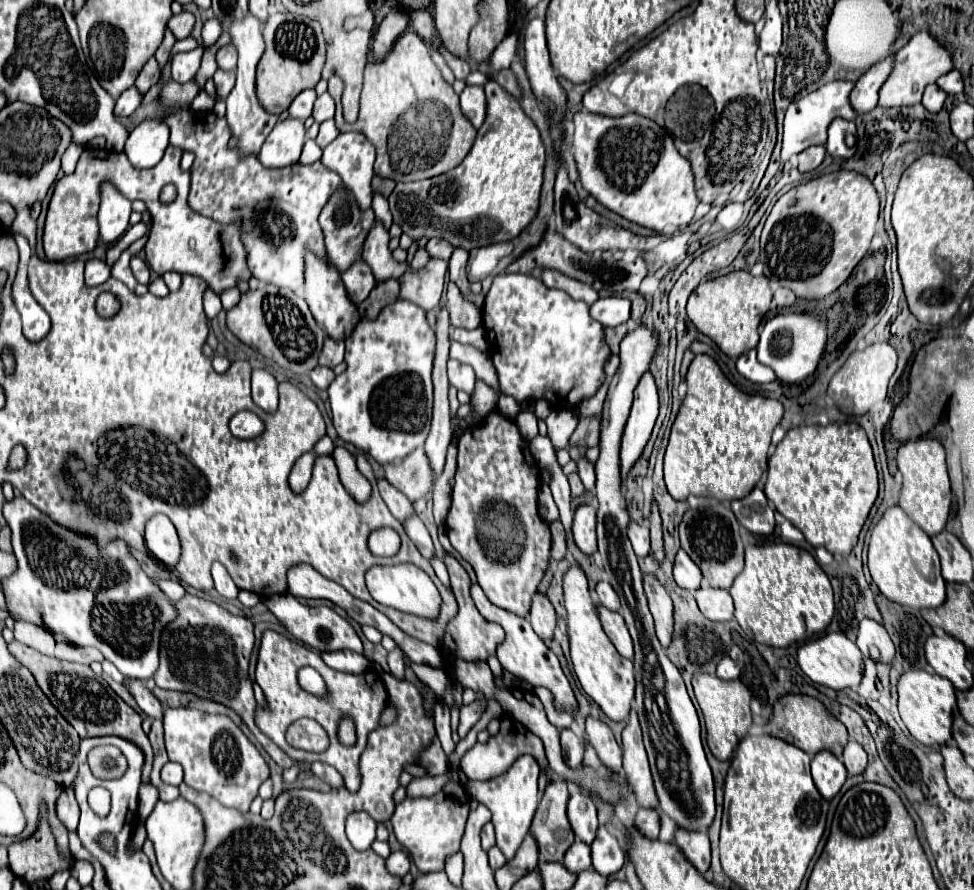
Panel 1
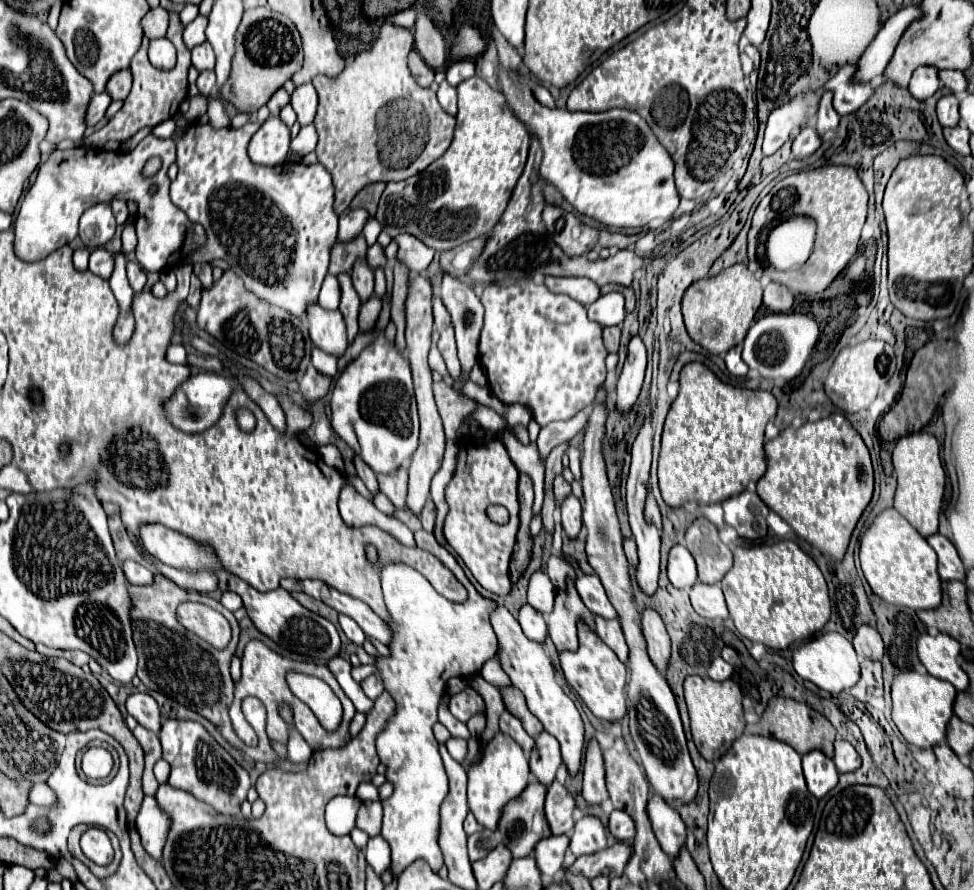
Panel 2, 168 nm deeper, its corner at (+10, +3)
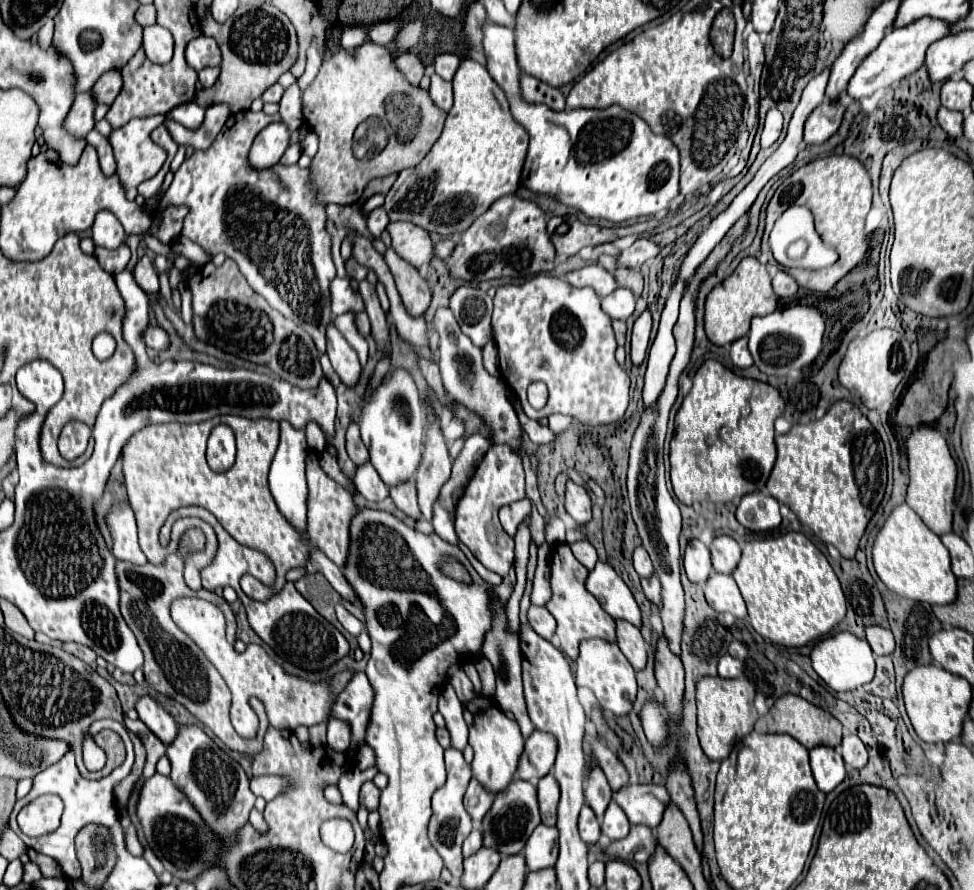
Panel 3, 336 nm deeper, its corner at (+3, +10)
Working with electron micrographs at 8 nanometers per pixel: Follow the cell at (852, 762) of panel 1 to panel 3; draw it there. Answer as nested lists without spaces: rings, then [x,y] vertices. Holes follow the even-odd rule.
[[[846,734],[842,740],[842,758],[846,762],[846,768],[864,768],[868,762],[868,752],[866,746],[856,738],[854,734]]]

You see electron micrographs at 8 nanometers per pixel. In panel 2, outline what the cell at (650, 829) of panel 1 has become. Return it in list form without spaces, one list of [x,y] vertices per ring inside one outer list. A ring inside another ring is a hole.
[[[613,811],[609,815],[609,827],[607,829],[619,841],[631,841],[635,837],[635,823],[631,821],[631,817],[627,817],[627,813]]]

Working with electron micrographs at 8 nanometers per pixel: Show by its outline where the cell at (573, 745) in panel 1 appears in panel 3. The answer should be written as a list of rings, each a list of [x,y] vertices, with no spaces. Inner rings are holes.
[[[534,730],[534,734],[526,740],[524,754],[520,758],[518,778],[538,784],[538,780],[550,772],[550,766],[554,766],[556,746],[558,742],[554,742],[552,734],[542,734],[542,730]]]

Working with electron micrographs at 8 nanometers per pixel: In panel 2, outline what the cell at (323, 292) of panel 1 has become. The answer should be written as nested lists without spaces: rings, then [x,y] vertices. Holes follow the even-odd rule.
[[[311,305],[311,309],[307,309],[307,321],[315,347],[339,359],[349,345],[343,315],[339,311],[327,311],[319,305]]]

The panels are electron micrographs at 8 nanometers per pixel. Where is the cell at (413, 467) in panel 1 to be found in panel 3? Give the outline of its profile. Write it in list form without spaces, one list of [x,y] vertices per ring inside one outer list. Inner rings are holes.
[[[408,480],[402,482],[398,486],[390,486],[390,496],[394,500],[394,504],[412,520],[420,518],[420,510],[418,510],[418,502],[416,502],[416,486]]]

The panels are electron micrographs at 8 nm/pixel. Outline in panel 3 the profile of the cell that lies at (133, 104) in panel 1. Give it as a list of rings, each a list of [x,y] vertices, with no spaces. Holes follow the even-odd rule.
[[[90,92],[86,94],[76,94],[72,110],[66,118],[66,130],[78,138],[84,138],[92,128],[94,128],[94,110],[96,110],[96,102],[94,96]]]

